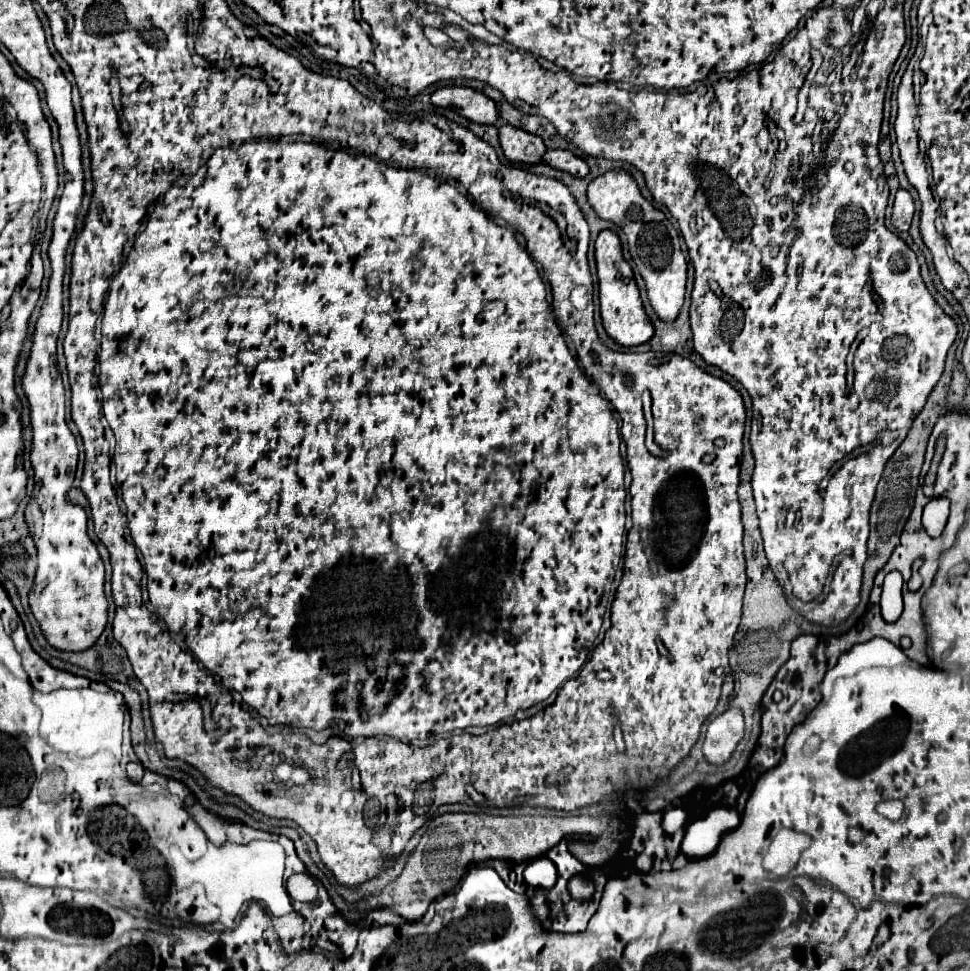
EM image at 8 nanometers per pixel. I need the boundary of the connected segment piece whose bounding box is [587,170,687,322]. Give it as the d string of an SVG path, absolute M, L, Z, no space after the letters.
M611 170L591 180L587 188L587 198L599 218L611 220L617 226L621 226L629 242L631 258L645 280L653 312L663 322L673 322L679 314L679 308L683 306L685 286L687 286L687 262L681 252L675 226L665 218L661 210L651 206L651 202L647 202L641 196L637 182L625 170Z

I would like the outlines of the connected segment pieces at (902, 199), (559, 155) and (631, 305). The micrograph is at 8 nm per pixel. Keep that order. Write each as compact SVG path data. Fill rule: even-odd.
M899 188L897 196L895 196L895 204L893 204L893 214L891 214L893 226L901 232L907 232L911 226L911 220L913 220L913 212L915 212L915 206L913 206L911 194L907 190Z
M547 150L543 162L555 170L567 170L571 176L577 178L585 178L589 174L589 166L569 150Z
M601 230L595 242L595 260L597 260L597 276L599 276L599 306L605 332L621 346L639 346L653 336L653 324L649 322L637 284L627 284L625 280L633 278L631 266L625 262L621 252L619 236L611 230Z

